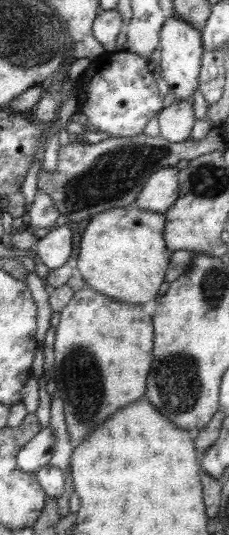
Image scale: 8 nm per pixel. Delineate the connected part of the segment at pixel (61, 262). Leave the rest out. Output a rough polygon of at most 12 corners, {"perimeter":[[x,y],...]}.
{"perimeter":[[54,227],[40,239],[41,262],[51,269],[74,256],[74,230]]}

